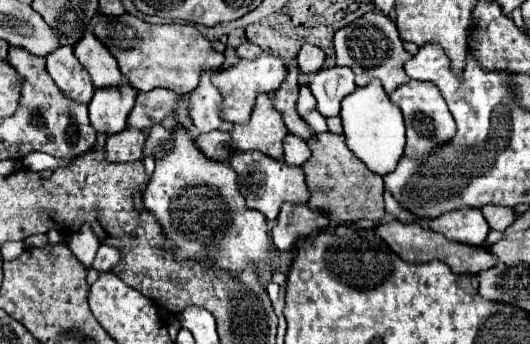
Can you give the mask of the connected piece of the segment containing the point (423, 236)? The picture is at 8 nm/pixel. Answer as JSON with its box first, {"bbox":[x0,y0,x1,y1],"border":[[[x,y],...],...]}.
{"bbox":[373,221,495,273],"border":[[[381,221],[377,227],[373,227],[375,235],[379,235],[403,261],[409,263],[429,263],[433,259],[443,261],[449,265],[453,273],[477,273],[481,269],[493,267],[495,259],[485,251],[485,245],[481,247],[469,247],[465,243],[453,243],[445,239],[441,233],[429,231],[419,223],[401,223],[401,221]]]}

